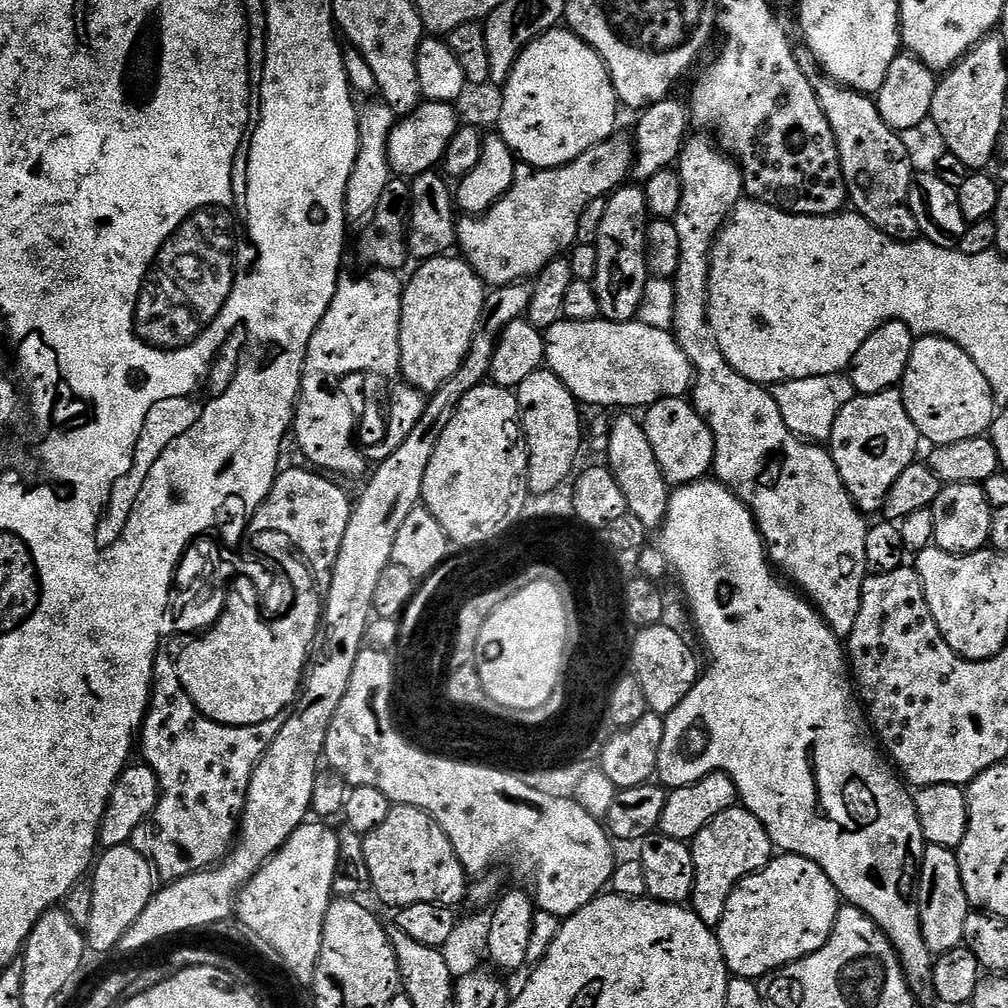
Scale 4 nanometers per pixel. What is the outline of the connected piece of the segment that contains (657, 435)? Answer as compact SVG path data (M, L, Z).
M667 396L657 404L649 404L643 413L642 423L646 438L650 438L650 450L654 450L654 458L668 485L692 484L712 472L714 434L708 422L697 414L687 399Z

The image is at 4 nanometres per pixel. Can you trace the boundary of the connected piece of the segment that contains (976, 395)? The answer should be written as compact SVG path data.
M922 336L913 343L910 362L904 371L903 380L898 385L898 391L904 397L906 414L910 414L921 437L927 443L929 440L929 445L932 446L983 436L991 429L992 422L998 415L996 395L992 392L990 382L986 382L986 377L982 375L982 370L974 366L974 358L970 358L970 354L962 350L962 346L941 336Z

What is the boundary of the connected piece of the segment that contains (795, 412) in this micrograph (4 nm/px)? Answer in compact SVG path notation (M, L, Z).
M838 372L814 378L787 380L771 385L770 391L774 402L778 402L782 422L786 422L786 426L796 437L809 442L831 441L838 414L842 414L844 407L858 395L851 379Z

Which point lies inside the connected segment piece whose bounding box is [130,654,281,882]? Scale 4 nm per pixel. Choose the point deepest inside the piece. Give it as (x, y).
(203, 767)

